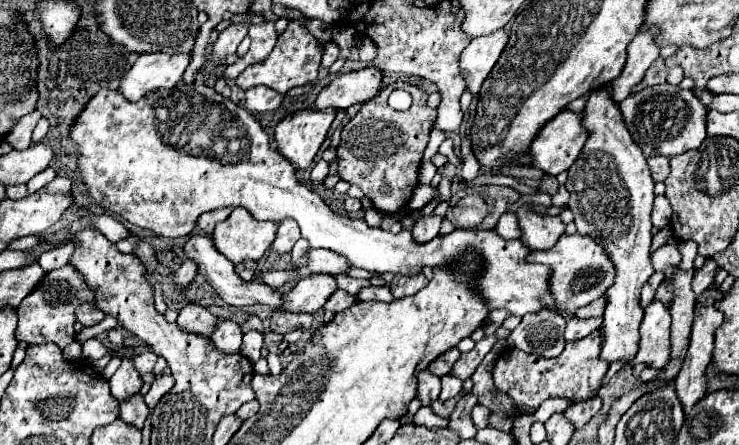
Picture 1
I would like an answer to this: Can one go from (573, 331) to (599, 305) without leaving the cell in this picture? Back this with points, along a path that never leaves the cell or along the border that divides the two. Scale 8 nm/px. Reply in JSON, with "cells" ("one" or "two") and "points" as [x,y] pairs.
{"cells":"two","points":[[574,316],[579,317],[579,319],[588,319],[591,317],[602,316]]}

